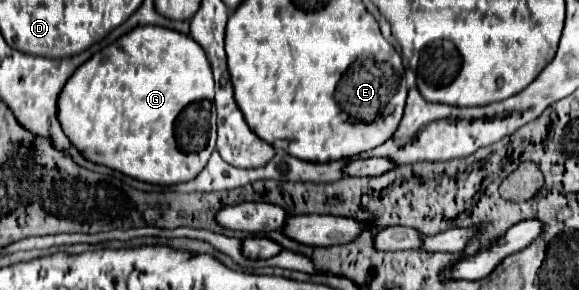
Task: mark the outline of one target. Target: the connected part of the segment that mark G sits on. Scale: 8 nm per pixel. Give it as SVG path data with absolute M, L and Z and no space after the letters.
M139 26L75 70L75 76L67 80L59 94L59 122L69 140L91 162L99 162L141 182L173 186L195 178L215 148L217 116L213 96L215 84L209 60L191 36L161 26Z

